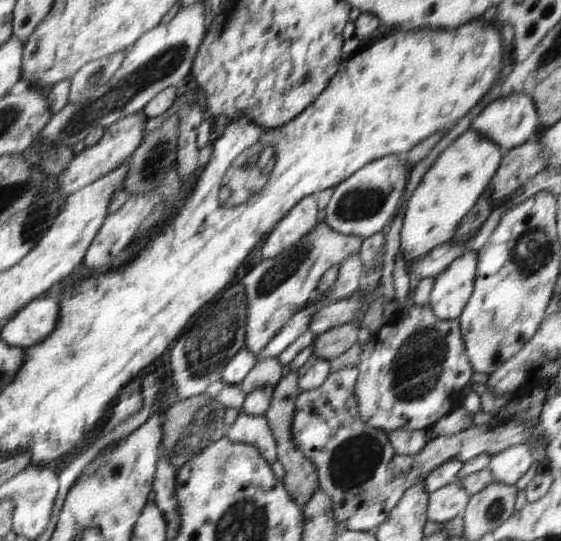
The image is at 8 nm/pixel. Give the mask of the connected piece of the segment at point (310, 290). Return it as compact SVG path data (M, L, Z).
M326 222L319 223L310 235L287 248L282 255L263 259L240 280L247 292L247 334L245 348L253 354L259 354L280 332L281 328L302 307L314 297L314 292L321 282L321 277L329 268L345 262L351 255L358 255L365 240L359 236L335 232Z

